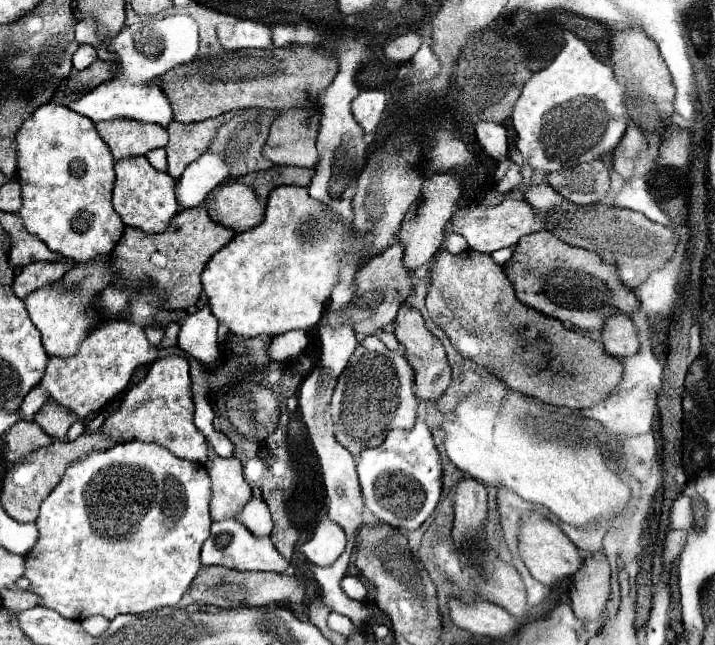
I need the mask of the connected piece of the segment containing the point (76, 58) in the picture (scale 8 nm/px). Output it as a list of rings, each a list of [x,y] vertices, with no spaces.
[[[89,44],[79,46],[79,50],[73,54],[73,68],[75,70],[85,70],[97,60],[97,50]]]

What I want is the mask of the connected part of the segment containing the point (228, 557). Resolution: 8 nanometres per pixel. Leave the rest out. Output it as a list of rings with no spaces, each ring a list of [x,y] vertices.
[[[221,520],[211,524],[211,536],[201,548],[203,566],[225,566],[233,570],[269,570],[283,574],[289,568],[289,562],[275,550],[269,538],[257,538],[239,520]]]

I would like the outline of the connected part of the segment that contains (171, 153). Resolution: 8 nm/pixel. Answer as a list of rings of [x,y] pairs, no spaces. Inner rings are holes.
[[[241,110],[237,112],[227,112],[221,114],[217,118],[211,120],[203,120],[203,122],[193,122],[193,124],[181,124],[181,122],[171,122],[167,126],[169,132],[169,144],[165,146],[167,150],[167,160],[169,160],[169,170],[167,174],[173,176],[175,180],[183,174],[183,170],[197,160],[213,142],[217,130],[229,122],[231,118],[235,118],[237,114],[241,114]]]

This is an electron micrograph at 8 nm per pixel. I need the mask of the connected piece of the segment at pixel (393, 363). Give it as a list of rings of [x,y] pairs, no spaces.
[[[367,336],[357,344],[331,398],[335,438],[357,458],[361,450],[379,446],[389,430],[413,428],[417,406],[413,370],[403,352],[391,352],[377,336]]]

